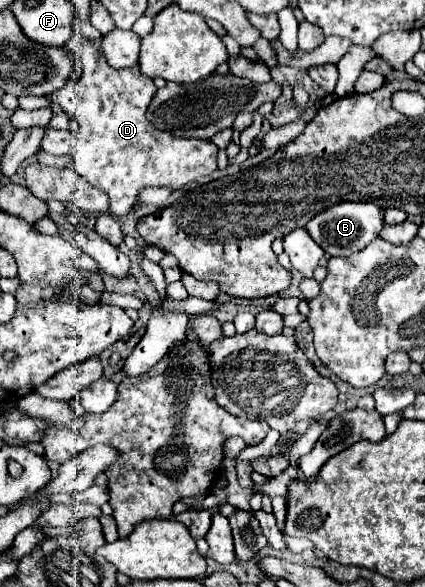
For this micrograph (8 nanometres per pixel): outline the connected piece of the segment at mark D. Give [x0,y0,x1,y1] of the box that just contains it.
[47,32,217,216]

